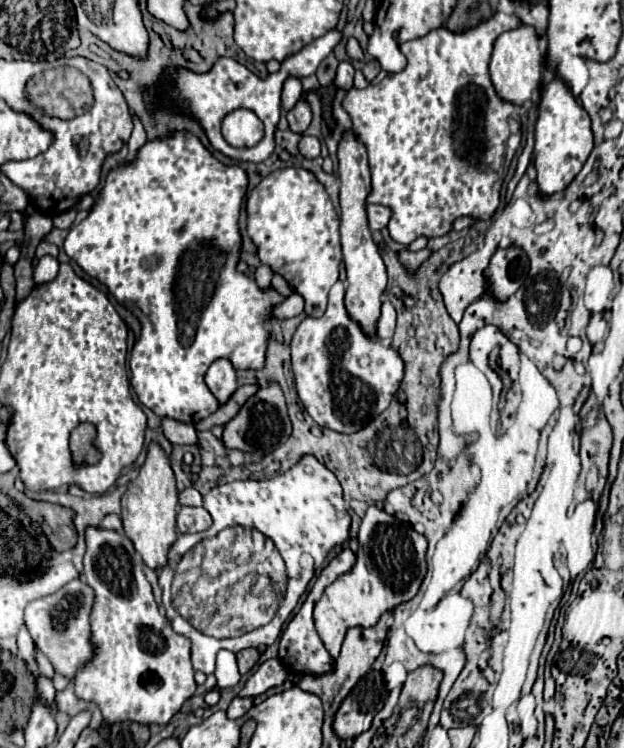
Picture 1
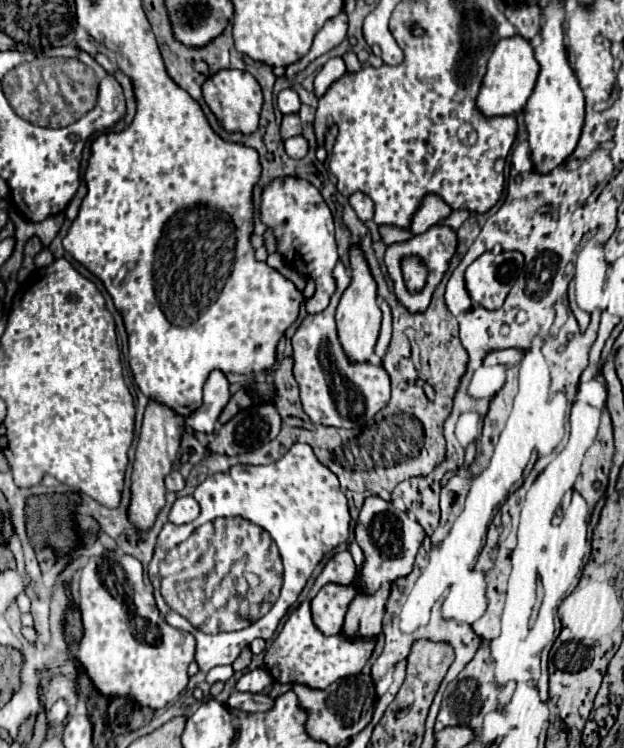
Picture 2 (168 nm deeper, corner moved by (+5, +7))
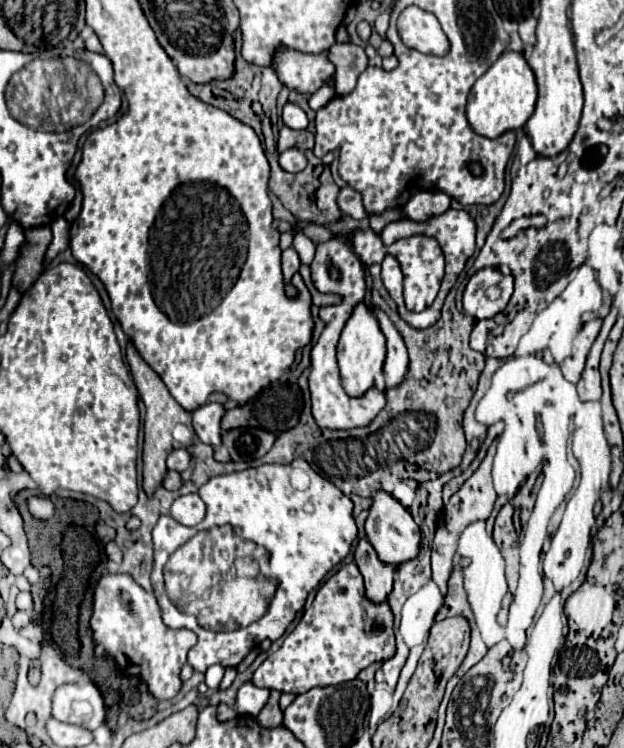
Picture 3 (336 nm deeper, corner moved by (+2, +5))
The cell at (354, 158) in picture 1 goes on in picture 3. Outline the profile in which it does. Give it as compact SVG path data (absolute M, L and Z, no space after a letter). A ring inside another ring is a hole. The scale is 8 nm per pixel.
M359 302L359 306L355 306L351 318L345 322L345 328L341 332L339 346L337 346L337 360L339 360L339 368L341 368L343 388L347 390L347 394L361 396L361 394L365 394L367 388L371 388L375 384L375 374L381 372L383 360L385 360L385 336L379 328L375 314L371 312L371 308L365 302Z

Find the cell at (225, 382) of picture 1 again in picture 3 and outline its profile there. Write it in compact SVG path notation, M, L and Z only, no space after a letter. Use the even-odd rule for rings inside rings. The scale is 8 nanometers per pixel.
M211 402L211 404L203 404L201 408L197 408L193 412L193 428L199 436L201 442L211 444L213 448L221 444L221 418L225 414L223 404Z

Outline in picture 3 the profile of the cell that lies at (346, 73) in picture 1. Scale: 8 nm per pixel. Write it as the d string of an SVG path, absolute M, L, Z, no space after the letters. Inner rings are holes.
M327 80L311 98L309 98L309 106L313 108L313 110L319 110L319 108L323 108L331 98L335 96L335 88L333 88L333 82L331 80Z

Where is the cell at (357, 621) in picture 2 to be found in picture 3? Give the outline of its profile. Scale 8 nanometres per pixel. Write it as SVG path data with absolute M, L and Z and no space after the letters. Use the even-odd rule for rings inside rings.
M361 538L355 550L355 564L365 580L365 592L371 602L381 604L387 600L387 596L393 590L393 574L395 566L379 562L373 546L367 542L367 538Z

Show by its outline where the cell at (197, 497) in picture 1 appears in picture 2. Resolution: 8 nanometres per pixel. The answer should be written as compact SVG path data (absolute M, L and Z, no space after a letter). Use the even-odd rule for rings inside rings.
M172 470L168 476L166 476L166 490L168 492L180 492L184 488L184 478L180 476L178 470Z

